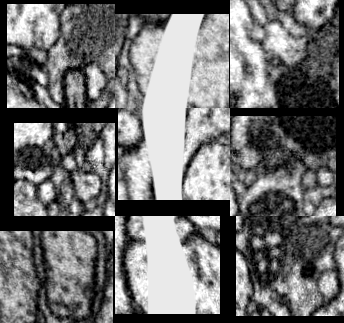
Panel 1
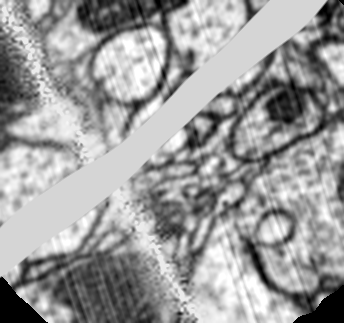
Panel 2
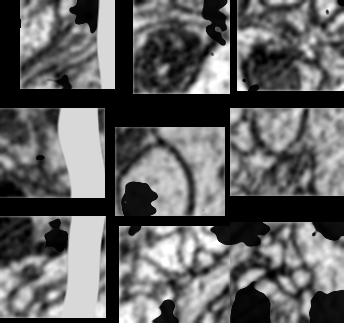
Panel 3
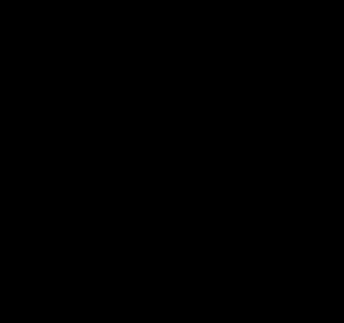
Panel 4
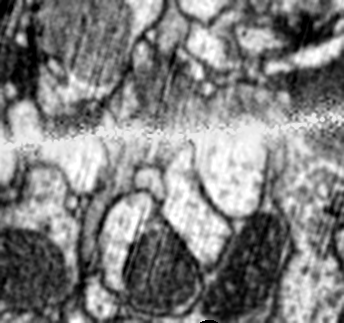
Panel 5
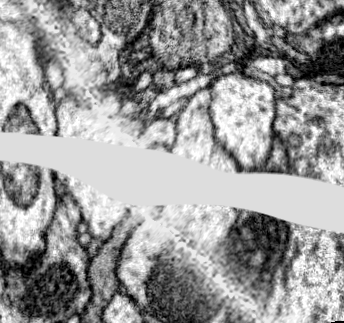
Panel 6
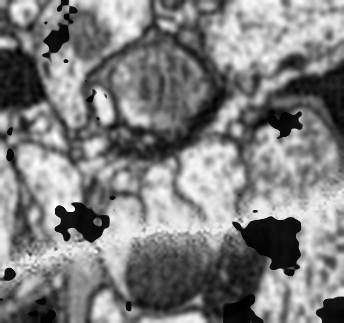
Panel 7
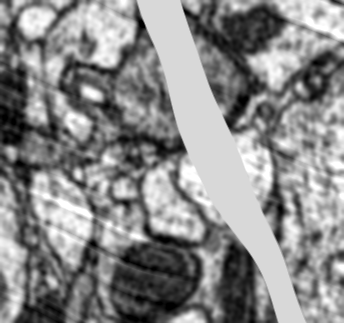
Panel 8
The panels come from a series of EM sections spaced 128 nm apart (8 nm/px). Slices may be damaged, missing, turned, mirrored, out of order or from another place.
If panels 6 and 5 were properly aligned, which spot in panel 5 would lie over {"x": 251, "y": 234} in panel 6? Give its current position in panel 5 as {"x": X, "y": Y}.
{"x": 243, "y": 245}

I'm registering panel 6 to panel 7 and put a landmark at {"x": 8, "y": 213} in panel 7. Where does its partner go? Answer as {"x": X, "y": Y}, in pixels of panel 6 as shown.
{"x": 47, "y": 228}

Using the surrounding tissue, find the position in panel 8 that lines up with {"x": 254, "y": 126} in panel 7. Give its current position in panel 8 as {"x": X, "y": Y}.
{"x": 281, "y": 122}

